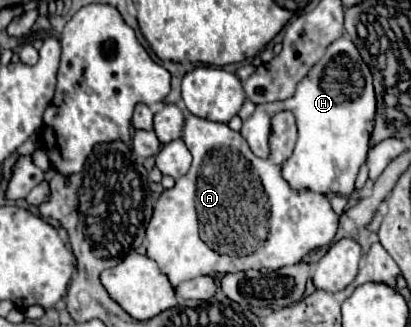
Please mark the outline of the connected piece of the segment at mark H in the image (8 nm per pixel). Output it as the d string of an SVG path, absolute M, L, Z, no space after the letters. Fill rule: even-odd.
M348 37L336 39L326 49L326 55L312 67L308 77L300 81L294 97L258 105L254 115L244 121L240 133L248 141L252 153L260 159L266 159L270 153L270 119L278 111L292 111L298 127L296 149L282 167L282 175L290 187L296 191L310 189L324 195L348 197L354 191L358 169L366 161L376 113L372 75L356 45Z

